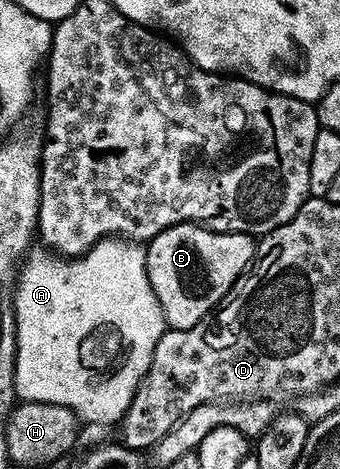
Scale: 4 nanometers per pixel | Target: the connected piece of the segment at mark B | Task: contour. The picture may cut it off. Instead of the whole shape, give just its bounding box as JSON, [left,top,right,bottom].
[145,222,256,331]

